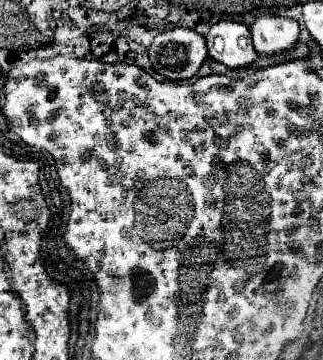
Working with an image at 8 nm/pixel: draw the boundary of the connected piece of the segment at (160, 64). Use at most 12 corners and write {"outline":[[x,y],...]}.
{"outline":[[185,27],[159,33],[149,61],[165,79],[193,77],[205,39]]}

